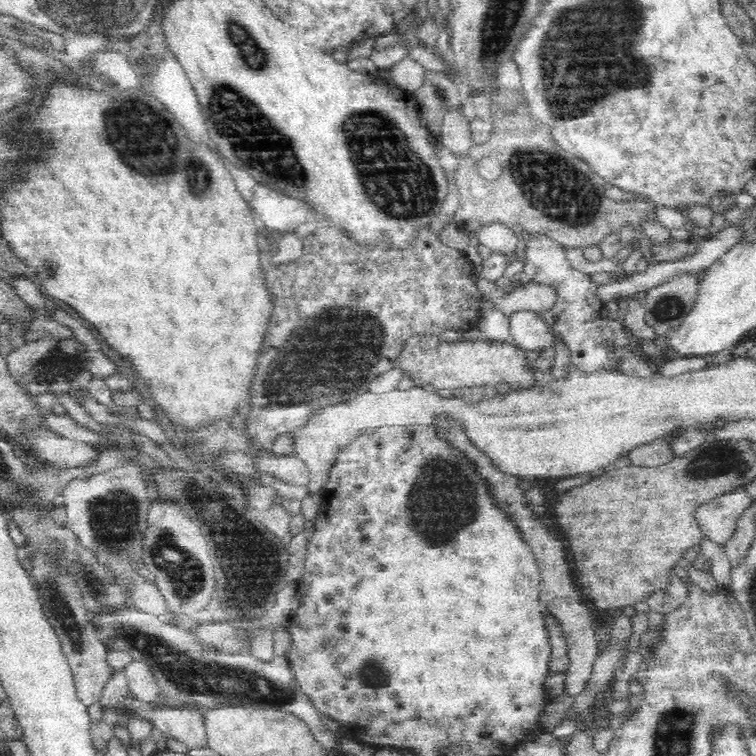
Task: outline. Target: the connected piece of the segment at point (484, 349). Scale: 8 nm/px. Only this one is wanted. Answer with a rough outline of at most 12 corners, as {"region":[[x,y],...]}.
{"region":[[440,335],[404,342],[394,368],[414,386],[528,385],[518,346]]}

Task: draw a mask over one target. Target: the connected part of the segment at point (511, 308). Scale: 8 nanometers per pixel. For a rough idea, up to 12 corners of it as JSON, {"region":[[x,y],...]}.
{"region":[[532,282],[495,299],[496,309],[543,314],[557,302],[554,286]]}

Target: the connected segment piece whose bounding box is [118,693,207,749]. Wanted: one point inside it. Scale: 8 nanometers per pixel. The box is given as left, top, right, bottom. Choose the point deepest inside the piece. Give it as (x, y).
(181, 724)

